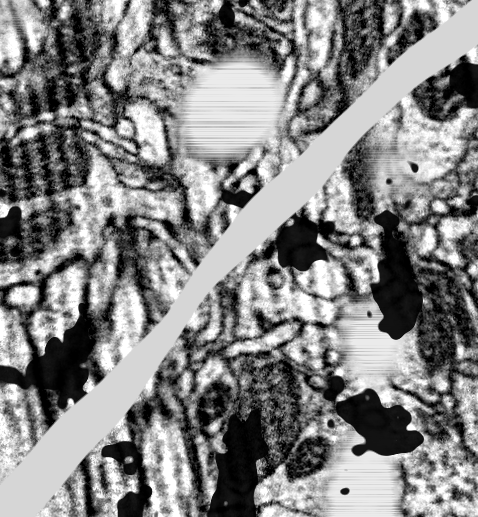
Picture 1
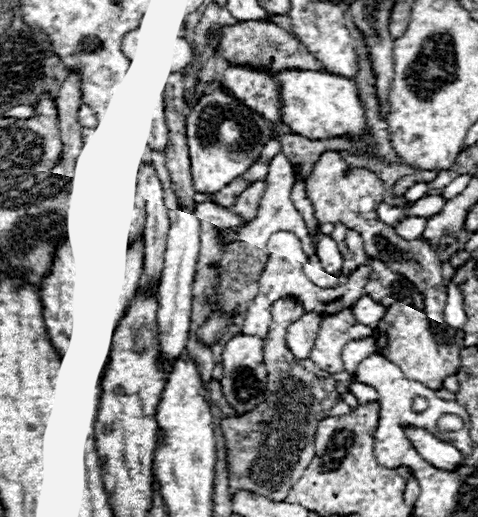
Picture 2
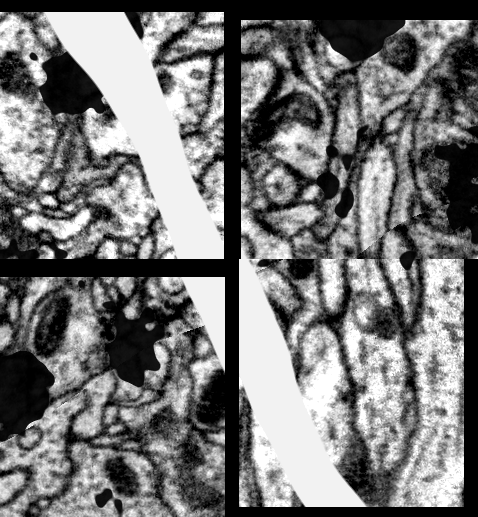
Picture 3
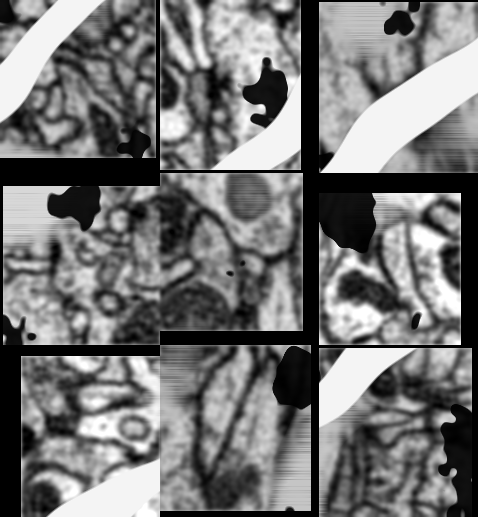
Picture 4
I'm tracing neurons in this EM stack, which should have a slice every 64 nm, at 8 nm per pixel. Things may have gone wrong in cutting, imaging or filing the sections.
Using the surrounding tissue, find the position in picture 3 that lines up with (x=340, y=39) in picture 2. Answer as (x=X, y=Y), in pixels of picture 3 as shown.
(x=157, y=31)

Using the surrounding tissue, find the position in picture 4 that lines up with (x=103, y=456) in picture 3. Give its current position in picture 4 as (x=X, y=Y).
(x=19, y=276)

